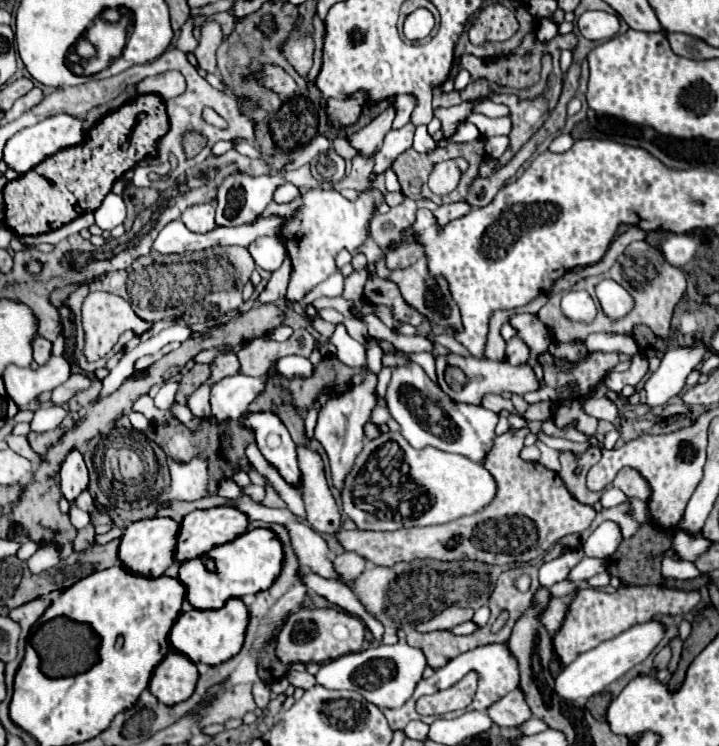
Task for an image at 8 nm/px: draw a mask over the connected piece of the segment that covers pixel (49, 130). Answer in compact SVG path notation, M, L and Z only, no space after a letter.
M58 114L54 118L46 118L44 122L38 122L36 126L30 126L30 128L24 128L24 130L16 132L4 146L4 162L8 164L8 168L16 170L18 174L26 174L36 164L40 164L44 158L52 156L56 150L76 146L82 140L84 140L82 122L78 118L74 118L74 116Z

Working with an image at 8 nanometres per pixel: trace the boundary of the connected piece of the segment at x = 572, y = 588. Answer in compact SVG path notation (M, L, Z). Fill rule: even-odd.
M566 578L566 580L562 580L562 582L555 584L550 589L550 593L552 596L561 597L568 596L568 594L572 594L572 592L576 592L576 590L578 590L578 584Z

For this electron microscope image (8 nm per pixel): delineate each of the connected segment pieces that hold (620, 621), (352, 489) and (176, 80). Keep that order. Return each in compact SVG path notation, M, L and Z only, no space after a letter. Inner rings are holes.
M622 586L616 592L608 594L598 588L582 588L570 602L566 618L552 638L552 646L560 662L568 666L578 654L602 644L604 640L618 636L634 624L648 622L658 614L690 612L698 602L700 594L686 590L626 590L626 586Z
M400 432L380 434L378 438L366 442L342 490L344 512L356 524L356 528L378 530L378 532L400 530L402 526L410 528L410 526L430 526L430 524L452 522L460 516L468 516L482 510L484 506L492 502L494 496L496 496L496 480L482 464L470 462L468 458L462 458L460 454L446 454L434 448L414 450Z
M168 70L168 72L156 74L156 76L144 78L142 82L138 82L136 90L138 90L140 94L154 92L154 94L160 94L162 98L174 98L174 96L184 94L184 90L186 90L186 80L184 80L184 76L182 76L180 72Z

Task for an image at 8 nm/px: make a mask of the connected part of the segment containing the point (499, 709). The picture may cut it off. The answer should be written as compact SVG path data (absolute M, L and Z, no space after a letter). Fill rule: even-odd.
M518 688L506 694L506 698L498 700L494 706L490 706L488 714L498 726L510 726L510 728L518 728L532 718L532 712L524 700L524 694Z

